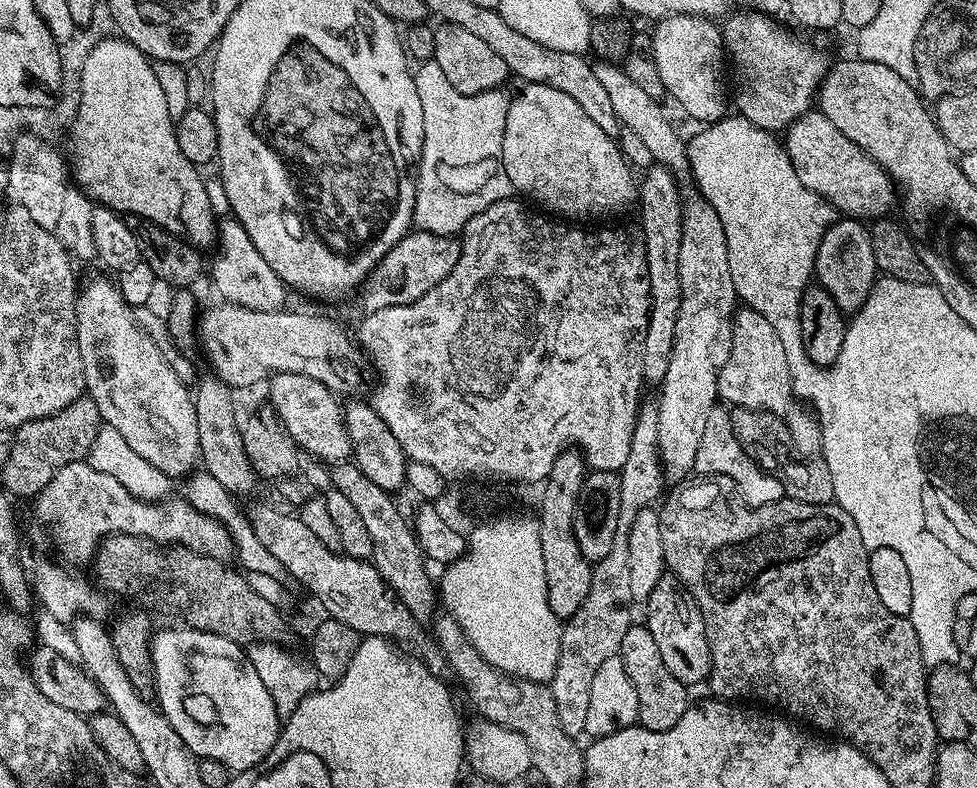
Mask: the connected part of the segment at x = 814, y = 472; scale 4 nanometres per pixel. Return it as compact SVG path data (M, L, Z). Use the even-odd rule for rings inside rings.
M737 407L731 409L731 414L734 434L738 438L742 450L746 450L746 454L750 454L750 458L754 458L754 462L761 470L778 478L778 482L782 482L787 499L810 502L814 506L831 504L835 501L834 478L830 478L830 466L826 466L826 462L822 458L813 459L809 463L812 464L809 468L804 465L807 463L797 456L794 446L790 442L790 430L785 417L775 416L762 410Z

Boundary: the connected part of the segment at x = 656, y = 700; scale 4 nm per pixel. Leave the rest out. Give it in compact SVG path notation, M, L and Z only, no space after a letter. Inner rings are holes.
M636 622L626 630L622 638L619 653L626 666L626 674L630 674L630 682L634 682L634 690L638 690L638 724L646 730L661 732L670 730L670 726L678 723L678 718L686 714L690 706L688 700L689 685L678 682L670 670L666 670L666 662L662 662L662 654L654 642L654 634L650 634L647 623Z

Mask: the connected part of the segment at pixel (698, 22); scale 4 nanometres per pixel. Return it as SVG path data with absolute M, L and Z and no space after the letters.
M678 14L667 16L655 28L656 32L651 33L652 53L658 74L662 74L665 93L680 103L690 119L701 120L701 125L724 119L730 108L730 88L726 83L724 34L717 21L707 16Z

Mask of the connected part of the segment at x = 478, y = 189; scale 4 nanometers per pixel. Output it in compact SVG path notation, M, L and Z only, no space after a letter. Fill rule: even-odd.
M424 62L415 69L416 85L418 86L418 98L422 98L422 114L424 115L424 149L420 152L418 161L418 171L416 177L416 201L414 202L414 214L412 215L413 225L421 232L437 232L440 236L455 237L457 233L463 229L466 222L470 222L470 218L474 218L478 214L482 214L482 210L486 210L486 206L490 206L499 200L507 200L513 195L514 189L510 178L506 178L506 170L502 166L502 138L506 130L506 114L508 113L508 105L510 103L509 93L504 93L503 87L495 88L489 92L482 94L474 94L467 96L458 90L454 90L454 86L450 86L450 82L446 82L446 74L442 74L442 70L438 70L435 62Z

